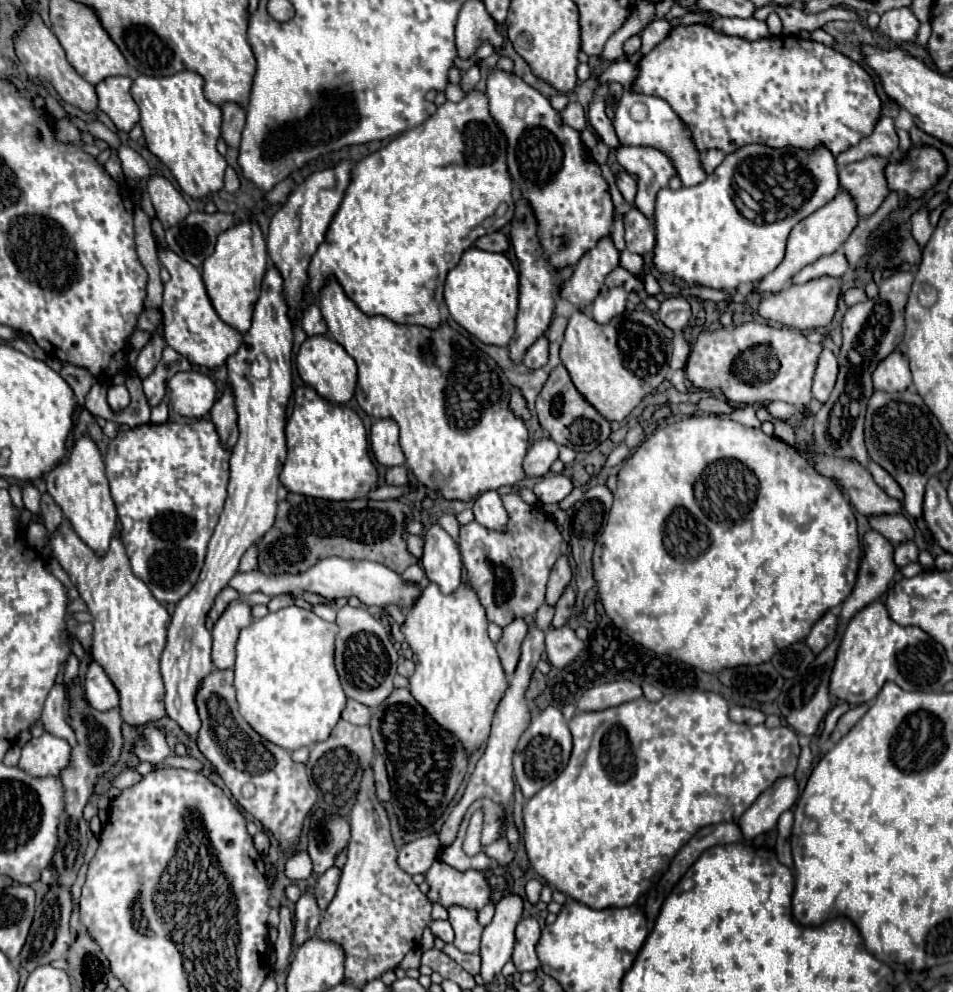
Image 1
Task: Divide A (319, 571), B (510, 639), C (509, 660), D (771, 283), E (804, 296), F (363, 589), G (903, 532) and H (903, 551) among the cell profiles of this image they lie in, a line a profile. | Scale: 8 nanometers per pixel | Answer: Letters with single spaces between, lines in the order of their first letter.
A F
B C
D
E
G
H

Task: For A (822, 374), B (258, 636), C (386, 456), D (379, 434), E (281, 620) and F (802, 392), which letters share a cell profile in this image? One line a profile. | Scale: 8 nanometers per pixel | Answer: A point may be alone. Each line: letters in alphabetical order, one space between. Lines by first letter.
A
B E
C D
F

